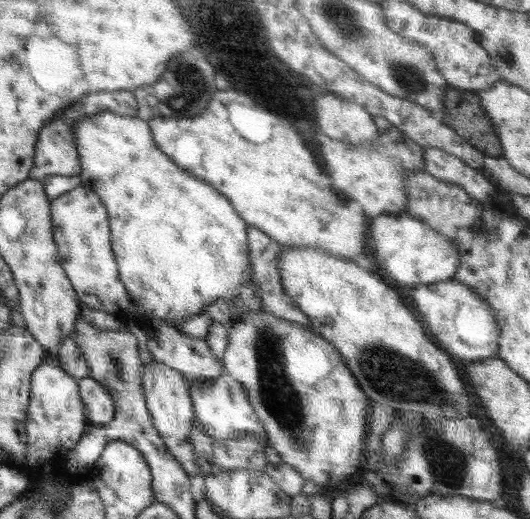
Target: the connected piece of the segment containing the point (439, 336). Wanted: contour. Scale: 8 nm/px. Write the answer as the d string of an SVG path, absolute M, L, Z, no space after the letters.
M448 279L447 281L418 286L412 290L416 315L424 321L436 345L456 360L494 359L498 352L500 329L488 301L482 299L468 285Z

